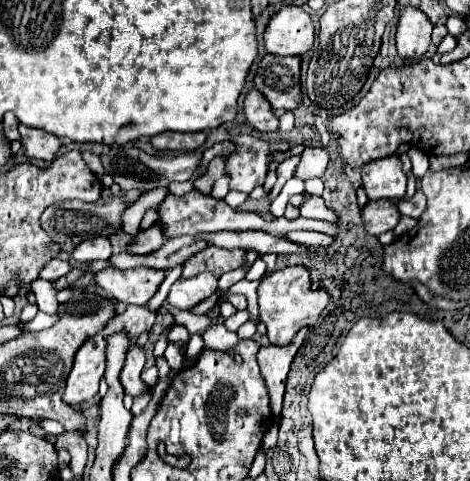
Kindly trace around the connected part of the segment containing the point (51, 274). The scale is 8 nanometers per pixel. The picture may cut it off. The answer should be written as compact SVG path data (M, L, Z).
M52 259L42 271L40 271L40 277L46 279L46 281L58 281L60 277L68 275L72 271L70 263L68 261L62 261L62 259Z

